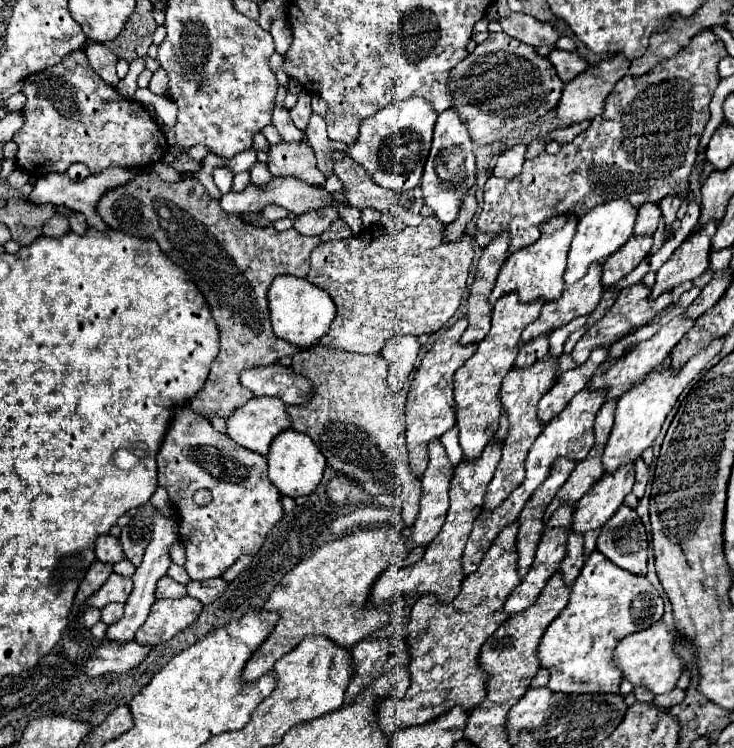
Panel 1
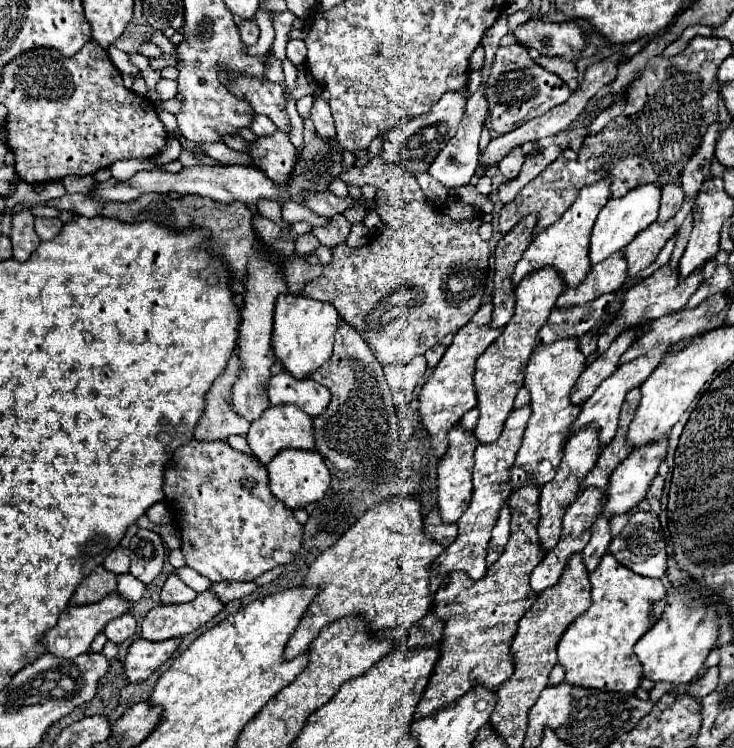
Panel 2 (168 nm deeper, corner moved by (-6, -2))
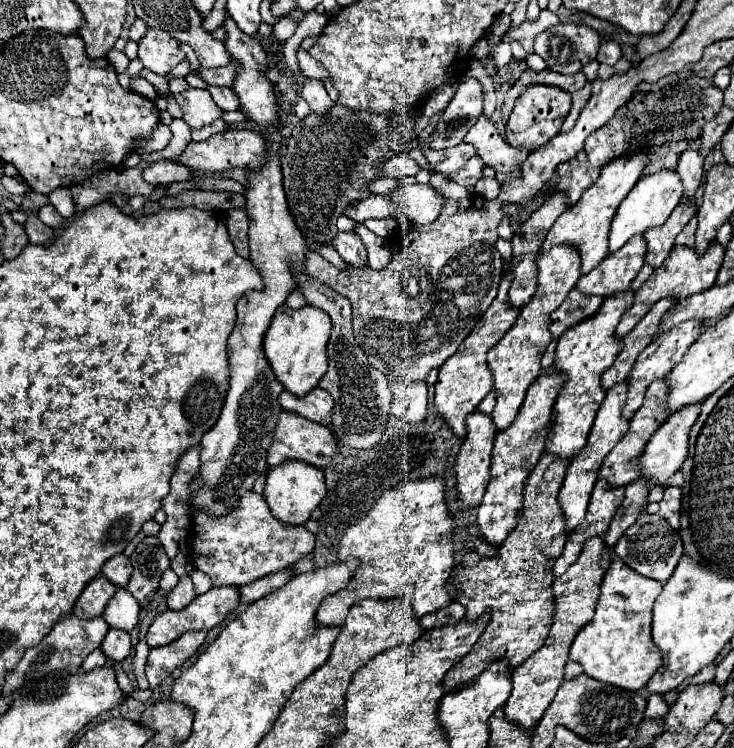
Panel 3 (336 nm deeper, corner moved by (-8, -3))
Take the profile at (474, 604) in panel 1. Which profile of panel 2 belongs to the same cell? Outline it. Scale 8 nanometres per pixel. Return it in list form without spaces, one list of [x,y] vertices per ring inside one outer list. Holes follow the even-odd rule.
[[[534,484],[522,486],[512,492],[508,506],[512,512],[510,540],[500,558],[488,566],[488,572],[478,582],[472,582],[466,574],[452,572],[444,578],[434,596],[434,616],[442,618],[444,634],[440,640],[440,658],[416,706],[414,720],[428,718],[440,708],[456,702],[458,696],[484,686],[496,690],[506,682],[512,672],[512,658],[508,654],[510,642],[516,634],[516,622],[530,610],[536,594],[530,590],[530,574],[542,562],[546,552],[540,548],[536,524],[538,524],[538,496],[540,488]]]

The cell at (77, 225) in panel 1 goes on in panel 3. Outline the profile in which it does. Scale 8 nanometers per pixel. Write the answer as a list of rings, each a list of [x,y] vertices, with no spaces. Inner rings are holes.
[[[48,203],[48,205],[44,205],[40,211],[38,211],[38,217],[46,223],[46,225],[50,225],[50,227],[58,227],[64,219],[60,217],[60,213]]]

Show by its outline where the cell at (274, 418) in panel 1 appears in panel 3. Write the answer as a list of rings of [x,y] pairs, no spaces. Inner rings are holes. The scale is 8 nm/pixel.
[[[290,411],[280,413],[276,433],[274,433],[274,443],[268,451],[268,465],[270,467],[276,467],[276,465],[292,459],[292,461],[310,463],[318,469],[326,469],[332,465],[334,455],[336,455],[336,437],[332,435],[330,427],[324,427],[320,423],[312,423],[296,413],[290,413]]]

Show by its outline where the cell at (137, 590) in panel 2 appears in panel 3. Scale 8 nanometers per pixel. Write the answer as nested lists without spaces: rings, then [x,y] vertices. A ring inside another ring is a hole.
[[[120,587],[116,595],[110,599],[102,617],[110,629],[132,631],[138,625],[140,607],[136,605],[136,599],[124,587]]]

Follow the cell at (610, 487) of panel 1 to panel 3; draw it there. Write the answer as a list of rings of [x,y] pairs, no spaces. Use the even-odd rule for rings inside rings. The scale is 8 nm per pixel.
[[[696,403],[692,407],[684,407],[684,411],[678,411],[676,415],[670,415],[670,419],[652,435],[650,443],[646,445],[644,455],[640,457],[642,463],[642,479],[654,483],[654,485],[662,485],[666,483],[668,477],[672,477],[684,463],[684,459],[688,457],[688,439],[690,439],[690,429],[694,427],[698,415],[700,415],[700,407],[702,403]]]

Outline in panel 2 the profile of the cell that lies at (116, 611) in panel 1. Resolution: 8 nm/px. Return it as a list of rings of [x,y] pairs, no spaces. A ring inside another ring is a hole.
[[[124,614],[124,616],[120,616],[120,618],[110,620],[110,622],[106,624],[106,628],[104,628],[104,634],[108,636],[108,640],[120,644],[120,642],[124,642],[126,638],[130,638],[130,636],[134,634],[134,630],[136,630],[136,620],[134,620],[134,616],[132,616],[132,614]]]

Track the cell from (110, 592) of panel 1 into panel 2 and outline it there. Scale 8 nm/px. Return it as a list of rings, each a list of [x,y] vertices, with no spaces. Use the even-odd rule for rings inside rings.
[[[114,590],[114,594],[108,594],[106,598],[102,598],[98,604],[90,604],[90,606],[68,606],[58,624],[46,632],[46,646],[50,654],[58,654],[60,658],[76,658],[78,654],[88,652],[94,636],[98,632],[104,630],[104,626],[108,624],[108,620],[118,618],[122,614],[126,614],[130,610],[130,602],[126,602],[126,598],[122,598],[122,594],[118,594]]]

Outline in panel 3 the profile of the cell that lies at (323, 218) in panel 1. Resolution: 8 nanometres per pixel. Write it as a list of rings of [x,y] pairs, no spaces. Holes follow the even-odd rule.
[[[354,231],[338,233],[332,245],[340,253],[340,257],[352,267],[368,267],[368,251]]]

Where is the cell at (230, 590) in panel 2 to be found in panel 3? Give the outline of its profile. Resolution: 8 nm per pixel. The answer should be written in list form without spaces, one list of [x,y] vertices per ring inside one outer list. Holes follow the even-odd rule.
[[[290,567],[284,569],[284,571],[278,571],[278,573],[266,575],[266,577],[258,579],[258,581],[252,581],[252,583],[240,587],[240,599],[242,599],[242,603],[250,605],[250,603],[262,599],[264,595],[276,591],[278,587],[282,587],[282,585],[288,583],[292,577],[294,577],[294,571],[292,571]]]

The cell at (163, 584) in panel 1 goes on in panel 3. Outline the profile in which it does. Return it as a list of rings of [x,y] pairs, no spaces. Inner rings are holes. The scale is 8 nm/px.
[[[184,575],[184,577],[180,577],[178,585],[168,593],[166,605],[168,605],[168,609],[172,609],[172,611],[180,611],[180,609],[184,609],[186,605],[190,605],[194,599],[196,599],[194,585],[192,585],[190,577]]]

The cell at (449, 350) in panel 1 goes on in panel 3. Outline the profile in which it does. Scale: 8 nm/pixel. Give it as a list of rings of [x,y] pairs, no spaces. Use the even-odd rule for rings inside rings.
[[[506,273],[496,299],[492,301],[492,305],[488,307],[488,311],[480,317],[480,321],[476,323],[476,327],[472,329],[472,333],[464,339],[464,343],[458,347],[458,351],[440,367],[438,373],[438,381],[436,381],[436,395],[434,395],[434,405],[436,409],[444,415],[444,419],[448,421],[448,425],[452,427],[452,431],[458,437],[466,437],[466,415],[472,413],[478,403],[486,397],[486,393],[494,387],[492,383],[492,373],[488,371],[488,361],[486,361],[486,353],[502,339],[502,335],[514,325],[520,309],[512,307],[508,303],[508,289],[512,283],[512,273]]]

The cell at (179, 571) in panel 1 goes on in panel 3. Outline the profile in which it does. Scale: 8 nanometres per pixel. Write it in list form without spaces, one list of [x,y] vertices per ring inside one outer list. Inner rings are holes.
[[[194,569],[194,571],[192,571],[190,579],[192,579],[194,587],[196,587],[196,593],[208,593],[208,591],[210,591],[210,587],[212,587],[212,581],[208,579],[208,575],[204,575],[204,573],[202,573],[202,571],[198,571],[198,569]]]

